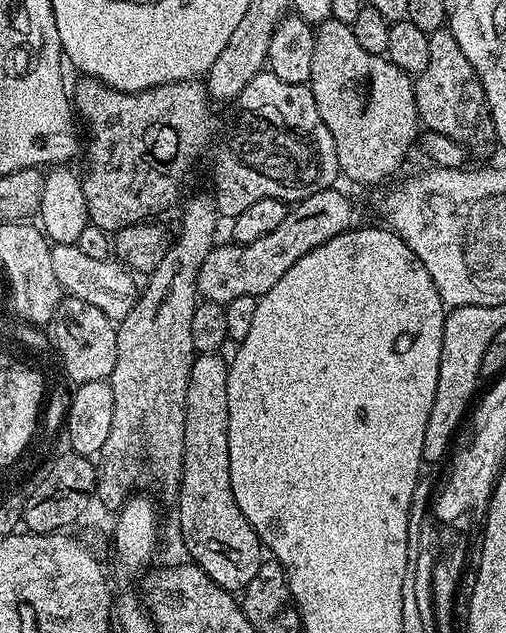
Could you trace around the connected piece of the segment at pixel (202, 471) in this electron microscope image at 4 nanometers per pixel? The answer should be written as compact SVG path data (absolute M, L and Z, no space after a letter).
M198 353L194 356L191 375L187 379L185 400L185 458L181 464L181 484L177 490L177 521L185 540L188 560L199 566L211 580L223 589L244 590L255 578L263 562L263 546L257 532L247 523L247 515L235 503L231 491L231 455L227 443L227 375L229 361L221 353Z

